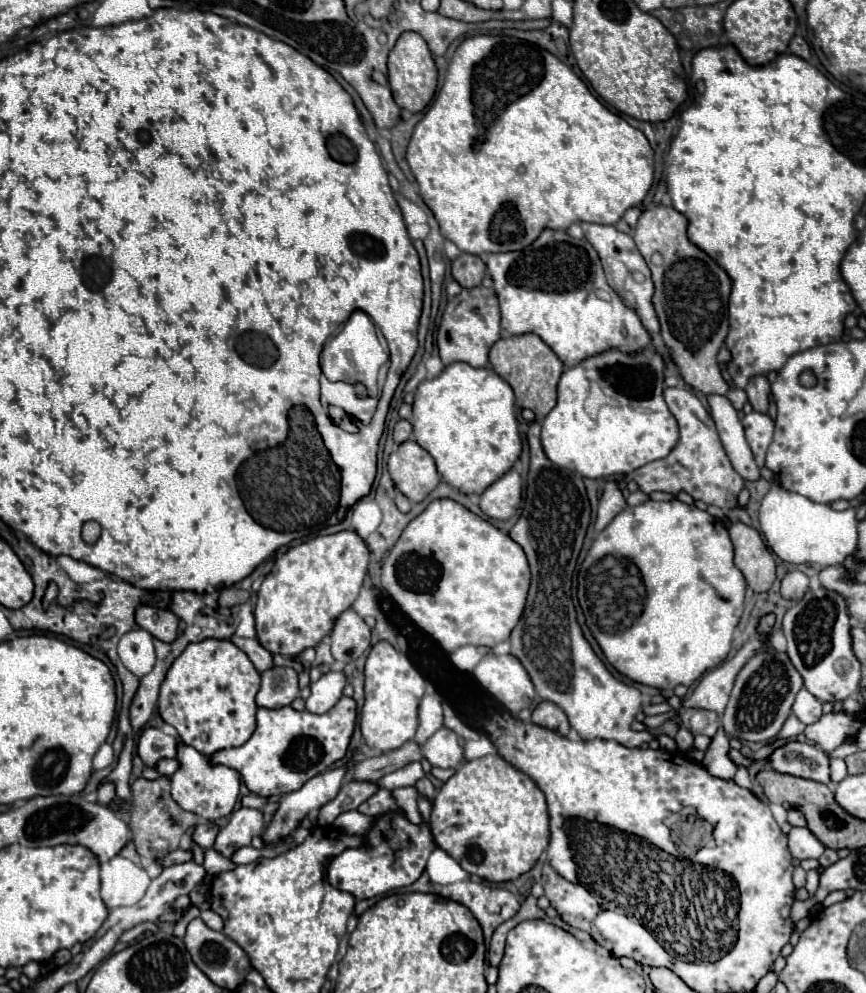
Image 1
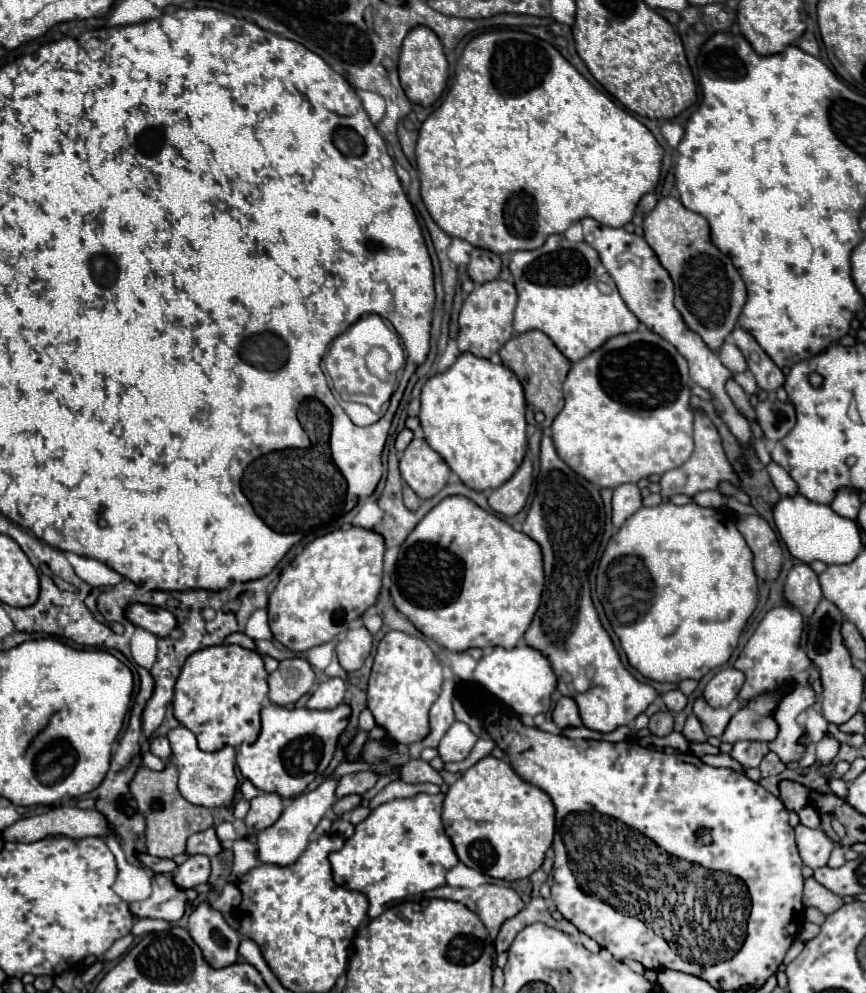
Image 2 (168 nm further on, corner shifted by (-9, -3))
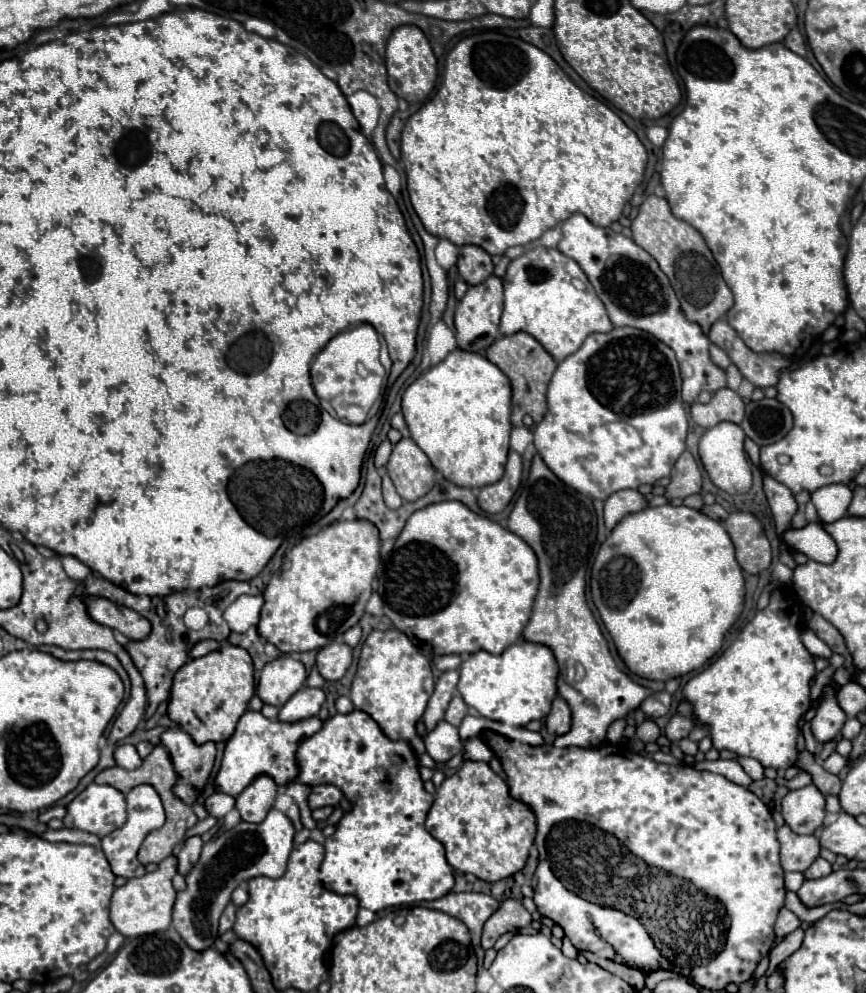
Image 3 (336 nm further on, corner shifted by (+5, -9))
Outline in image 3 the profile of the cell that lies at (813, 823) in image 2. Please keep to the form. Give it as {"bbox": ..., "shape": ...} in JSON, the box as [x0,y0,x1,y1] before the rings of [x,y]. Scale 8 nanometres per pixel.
{"bbox":[781,784,825,834],"shape":[[[809,784],[781,800],[781,814],[795,834],[815,834],[821,828],[825,818],[825,796],[821,796],[817,786]]]}

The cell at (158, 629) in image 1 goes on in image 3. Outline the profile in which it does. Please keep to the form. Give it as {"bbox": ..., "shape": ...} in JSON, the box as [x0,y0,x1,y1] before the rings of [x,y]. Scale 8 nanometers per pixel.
{"bbox":[85,596,151,640],"shape":[[[85,596],[85,606],[89,616],[113,630],[119,630],[129,640],[143,640],[151,632],[149,620],[145,620],[139,612],[133,612],[131,608],[125,608],[121,604],[115,604],[101,596]]]}

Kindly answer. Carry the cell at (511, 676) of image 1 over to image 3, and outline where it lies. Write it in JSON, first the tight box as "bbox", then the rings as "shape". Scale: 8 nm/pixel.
{"bbox":[457,642,557,726],"shape":[[[519,642],[503,654],[493,656],[485,650],[469,654],[459,668],[457,690],[465,704],[475,708],[483,718],[497,720],[509,726],[527,726],[531,720],[541,720],[549,714],[551,702],[557,696],[557,660],[545,644]]]}

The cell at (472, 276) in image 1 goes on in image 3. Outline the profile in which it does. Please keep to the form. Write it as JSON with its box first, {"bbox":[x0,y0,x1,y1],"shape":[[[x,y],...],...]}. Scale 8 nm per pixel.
{"bbox":[457,244,493,286],"shape":[[[473,244],[461,246],[457,268],[469,286],[481,284],[485,278],[489,278],[493,274],[491,254],[485,252],[481,246],[473,246]]]}

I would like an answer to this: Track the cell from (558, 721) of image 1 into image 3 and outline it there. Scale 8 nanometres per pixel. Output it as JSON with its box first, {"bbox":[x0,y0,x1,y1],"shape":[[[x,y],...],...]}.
{"bbox":[545,696,571,736],"shape":[[[557,696],[553,700],[553,708],[545,720],[545,726],[547,726],[549,734],[555,734],[555,736],[567,734],[571,730],[571,710],[561,696]]]}

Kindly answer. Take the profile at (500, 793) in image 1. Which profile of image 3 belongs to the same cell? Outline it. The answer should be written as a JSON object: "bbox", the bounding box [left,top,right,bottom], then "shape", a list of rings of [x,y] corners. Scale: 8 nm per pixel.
{"bbox":[425,760,537,882],"shape":[[[465,760],[463,766],[453,776],[445,778],[445,782],[437,788],[435,802],[427,814],[425,826],[429,834],[443,844],[447,862],[455,870],[465,874],[475,874],[485,882],[497,882],[519,872],[525,866],[529,848],[537,832],[535,814],[509,794],[507,782],[501,776],[497,776],[487,762],[473,762],[473,760]]]}

